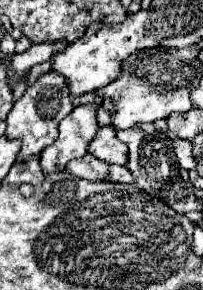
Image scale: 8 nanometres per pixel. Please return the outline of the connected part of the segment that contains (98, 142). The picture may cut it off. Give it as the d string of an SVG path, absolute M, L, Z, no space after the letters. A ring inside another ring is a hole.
M101 127L89 145L89 153L105 163L127 165L127 145L115 137L111 127Z

